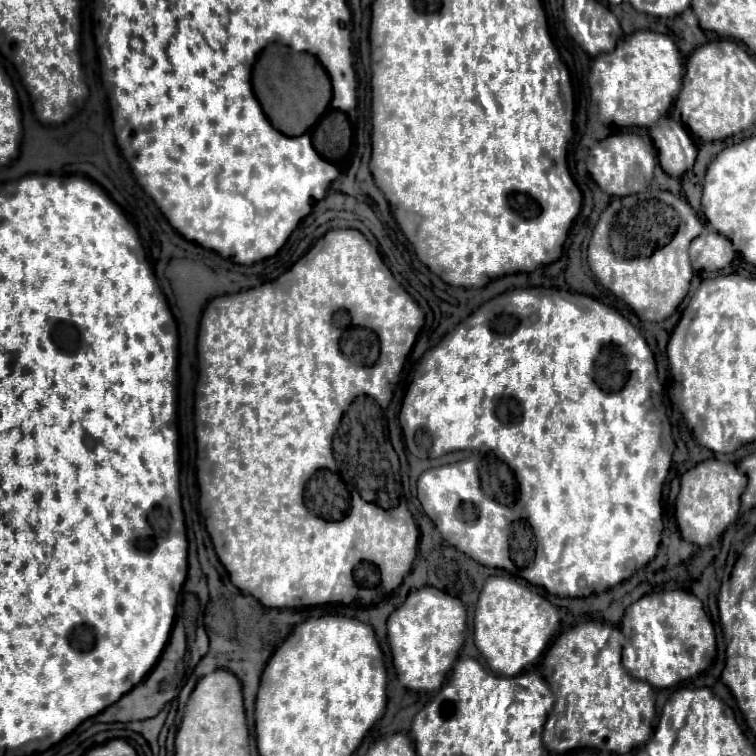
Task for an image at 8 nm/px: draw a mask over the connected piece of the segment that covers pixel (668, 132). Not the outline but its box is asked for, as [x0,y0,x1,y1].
[650,117,697,178]

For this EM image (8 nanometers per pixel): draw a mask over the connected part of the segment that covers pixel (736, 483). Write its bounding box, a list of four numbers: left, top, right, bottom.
[676,458,746,546]

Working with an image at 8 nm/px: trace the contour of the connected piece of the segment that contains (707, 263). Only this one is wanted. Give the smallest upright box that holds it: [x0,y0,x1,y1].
[690,232,734,270]

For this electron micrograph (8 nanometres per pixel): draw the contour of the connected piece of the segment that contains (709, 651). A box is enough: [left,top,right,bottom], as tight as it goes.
[622,590,716,688]

